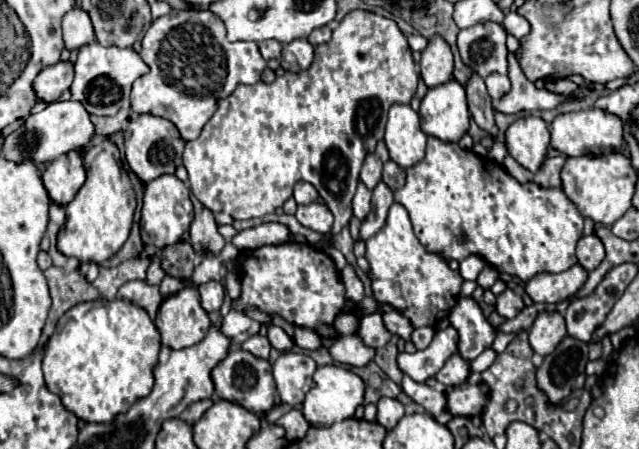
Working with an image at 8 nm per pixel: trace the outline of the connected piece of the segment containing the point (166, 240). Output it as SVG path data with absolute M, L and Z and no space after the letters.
M166 174L146 184L144 200L142 200L142 218L140 218L140 230L142 230L140 234L142 234L144 244L164 248L164 246L180 242L182 236L188 232L192 216L194 214L192 214L190 190L182 180L178 180L172 174Z

